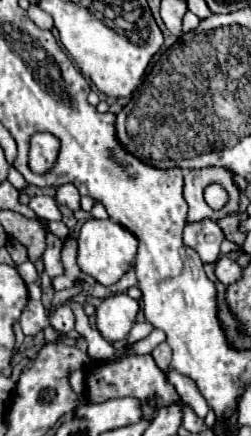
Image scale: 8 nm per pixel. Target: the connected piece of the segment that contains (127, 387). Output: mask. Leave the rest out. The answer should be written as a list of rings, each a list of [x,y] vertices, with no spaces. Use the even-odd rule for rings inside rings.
[[[151,354],[145,356],[125,356],[119,362],[113,364],[91,364],[89,374],[87,374],[87,394],[89,394],[89,402],[105,402],[111,398],[125,398],[125,396],[133,396],[141,402],[141,414],[143,420],[153,420],[157,416],[159,408],[171,406],[173,402],[179,402],[179,394],[175,390],[175,386],[169,382],[167,374],[155,364]],[[149,398],[155,398],[155,408],[149,406]]]

